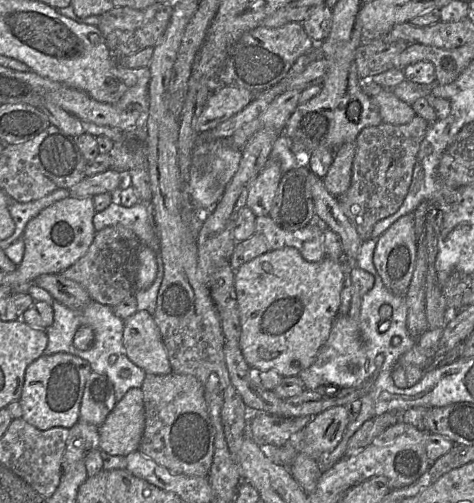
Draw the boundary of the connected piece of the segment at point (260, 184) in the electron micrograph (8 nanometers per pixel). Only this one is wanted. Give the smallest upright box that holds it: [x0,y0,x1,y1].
[246,158,281,217]

